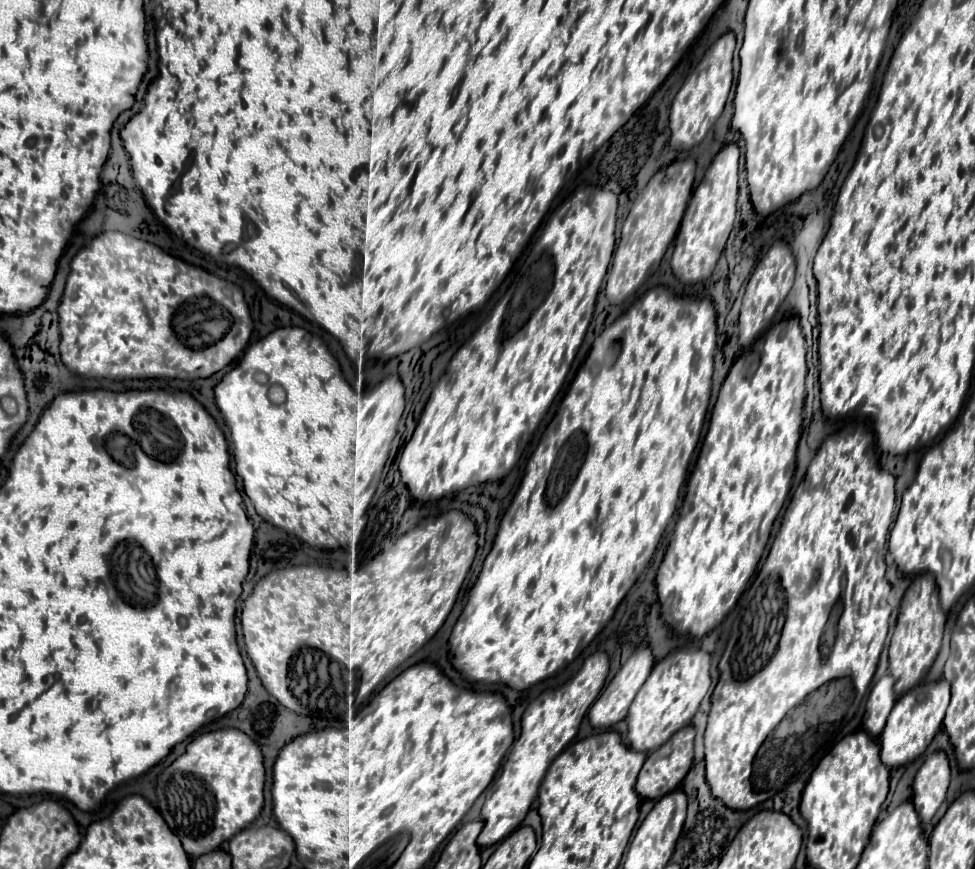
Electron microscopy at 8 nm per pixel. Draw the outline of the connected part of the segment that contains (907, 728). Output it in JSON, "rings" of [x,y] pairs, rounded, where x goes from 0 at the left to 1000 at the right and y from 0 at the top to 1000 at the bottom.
{"rings":[[[968,780],[962,785],[942,787],[939,792],[931,794],[929,799],[925,799],[919,806],[919,810],[911,824],[911,833],[909,833],[907,842],[903,845],[903,870],[911,884],[927,881],[927,879],[939,875],[952,861],[958,845],[966,835],[972,808],[974,808],[974,787]]]}

